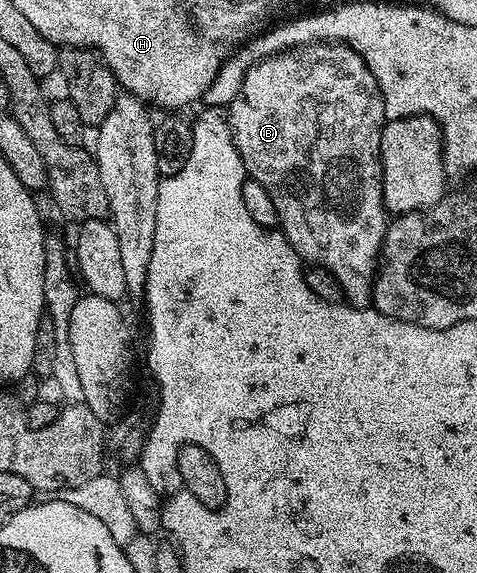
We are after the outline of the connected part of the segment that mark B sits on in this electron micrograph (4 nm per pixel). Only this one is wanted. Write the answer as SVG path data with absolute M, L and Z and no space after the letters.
M307 43L276 54L269 54L261 63L256 63L244 75L240 83L240 96L226 110L228 128L232 131L232 140L244 162L244 169L249 180L252 179L268 194L276 215L280 218L279 230L290 241L290 245L305 264L315 265L319 270L327 271L342 292L343 298L352 305L364 305L372 297L372 281L376 278L378 264L382 258L384 234L390 222L389 212L384 205L382 193L382 173L380 172L380 134L386 122L384 102L378 81L366 65L366 61L355 49L346 43Z

